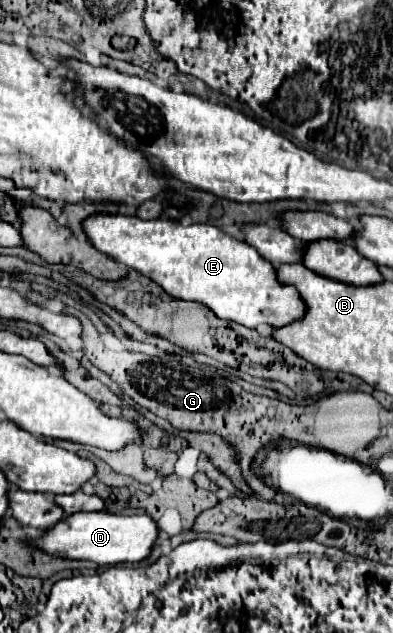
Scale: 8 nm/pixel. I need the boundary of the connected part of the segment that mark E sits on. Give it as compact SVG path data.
M94 213L82 221L82 229L100 253L146 275L176 299L208 305L220 319L254 329L262 323L282 327L304 313L298 291L280 285L276 281L276 269L264 261L254 247L212 225L184 225L176 219L162 217L144 221L136 215Z

